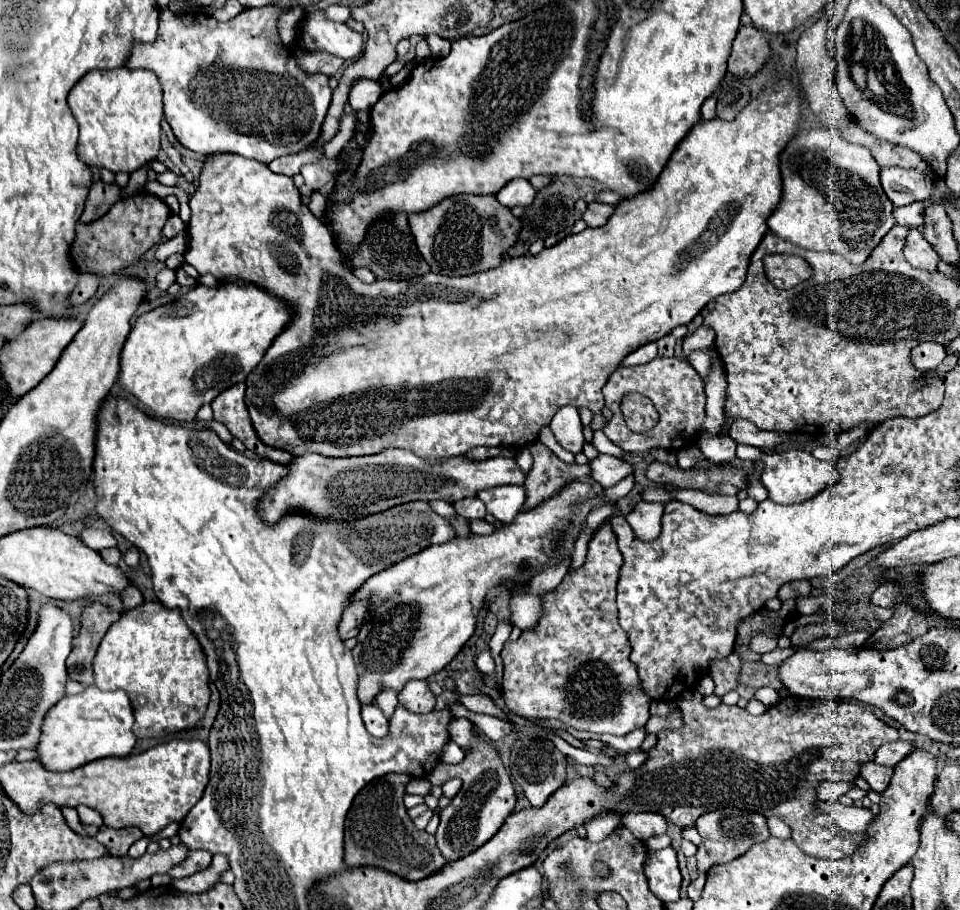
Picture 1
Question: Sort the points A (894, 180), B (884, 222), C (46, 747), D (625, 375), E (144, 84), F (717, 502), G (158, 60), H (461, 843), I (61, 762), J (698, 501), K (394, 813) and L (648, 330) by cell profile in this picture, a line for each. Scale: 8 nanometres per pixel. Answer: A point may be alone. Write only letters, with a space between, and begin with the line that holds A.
A
B
C I
D
E
F J
G
H
K
L

